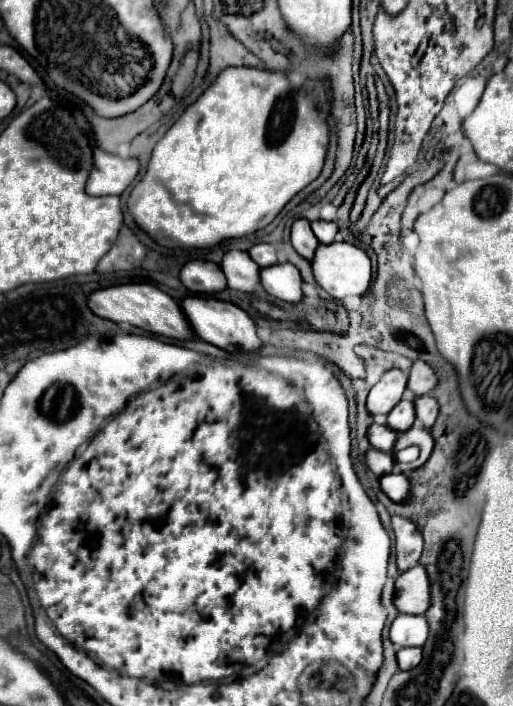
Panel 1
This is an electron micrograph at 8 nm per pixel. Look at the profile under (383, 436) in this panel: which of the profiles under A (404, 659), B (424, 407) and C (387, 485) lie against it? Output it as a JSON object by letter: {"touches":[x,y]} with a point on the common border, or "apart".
{"A":"apart","B":"apart","C":"apart"}

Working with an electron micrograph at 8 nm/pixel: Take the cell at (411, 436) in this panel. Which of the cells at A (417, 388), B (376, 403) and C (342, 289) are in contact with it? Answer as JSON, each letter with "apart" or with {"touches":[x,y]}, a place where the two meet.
{"A":"apart","B":"apart","C":"apart"}

